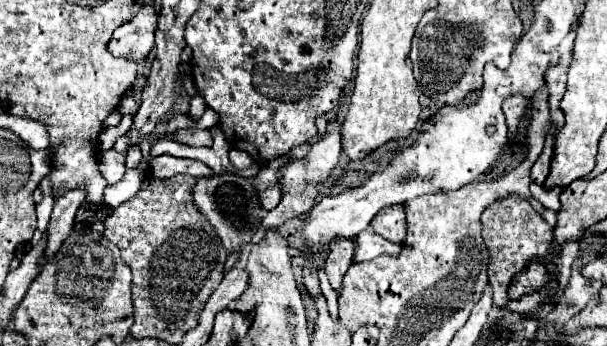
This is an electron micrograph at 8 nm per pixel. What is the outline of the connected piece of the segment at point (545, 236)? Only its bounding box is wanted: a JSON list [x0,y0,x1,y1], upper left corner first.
[481,194,559,324]

